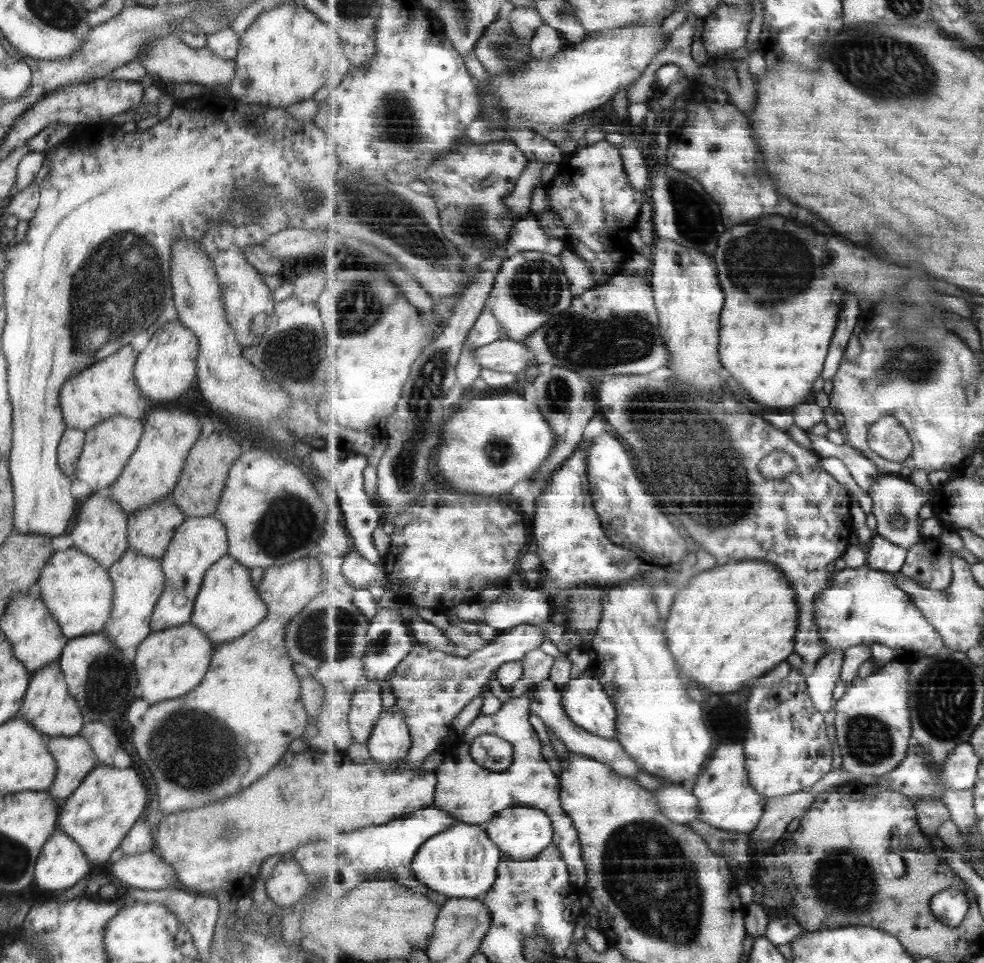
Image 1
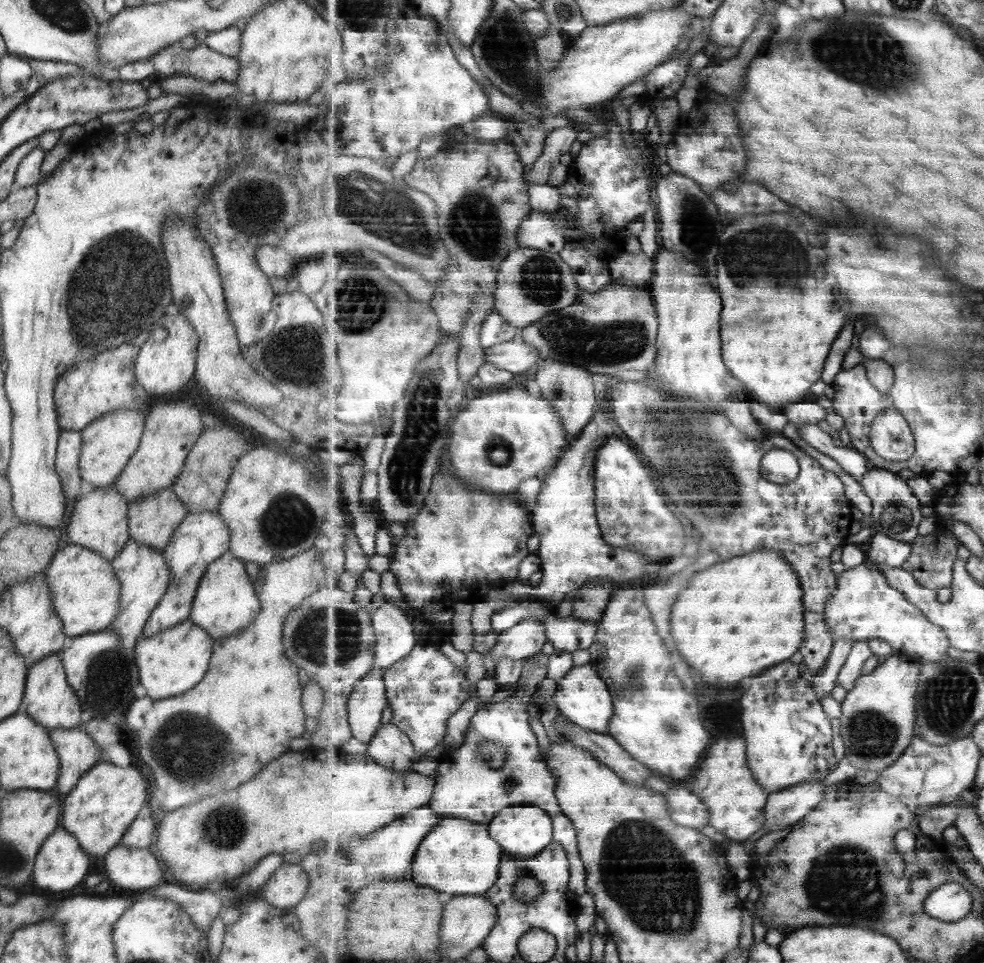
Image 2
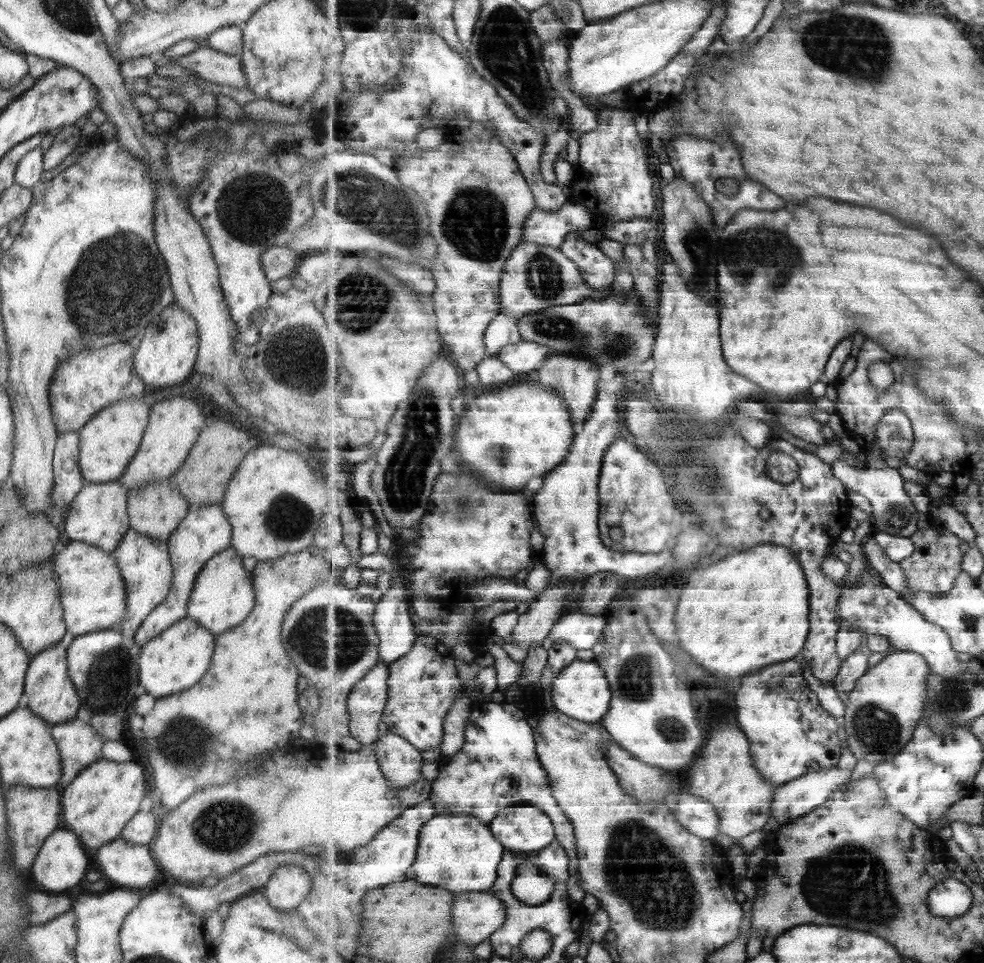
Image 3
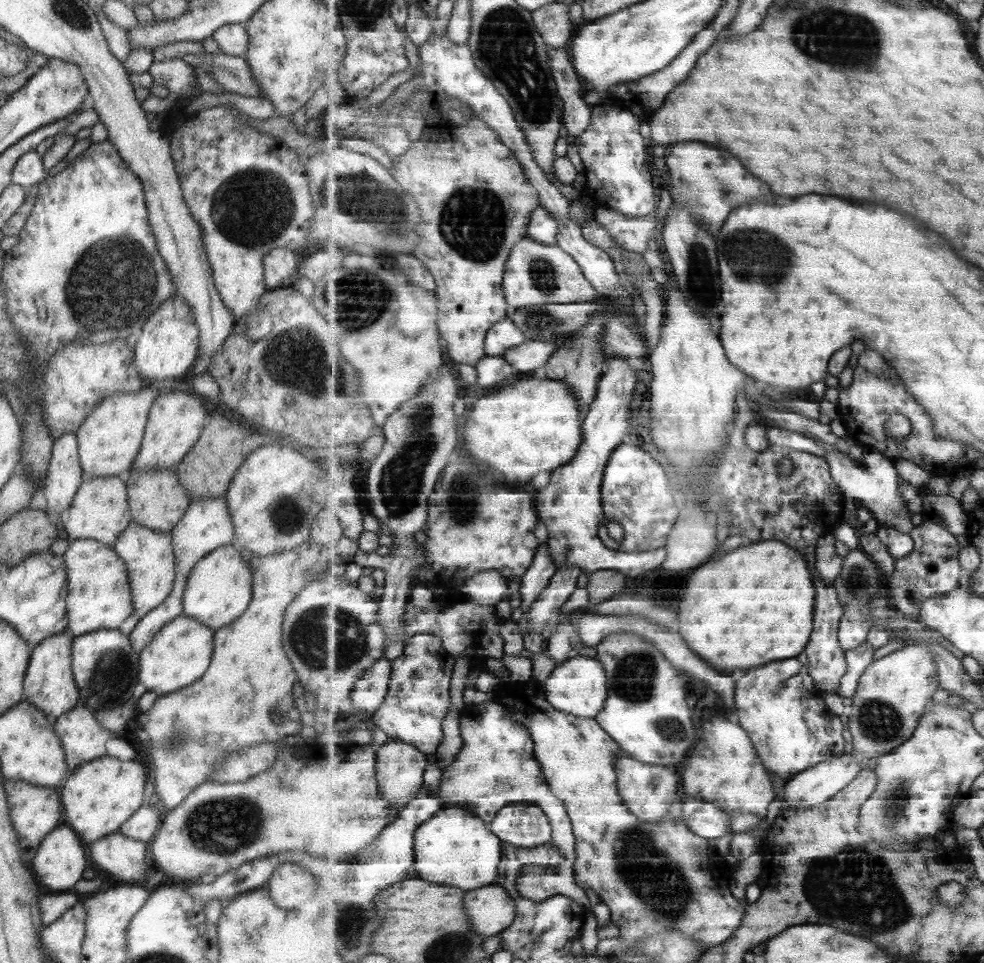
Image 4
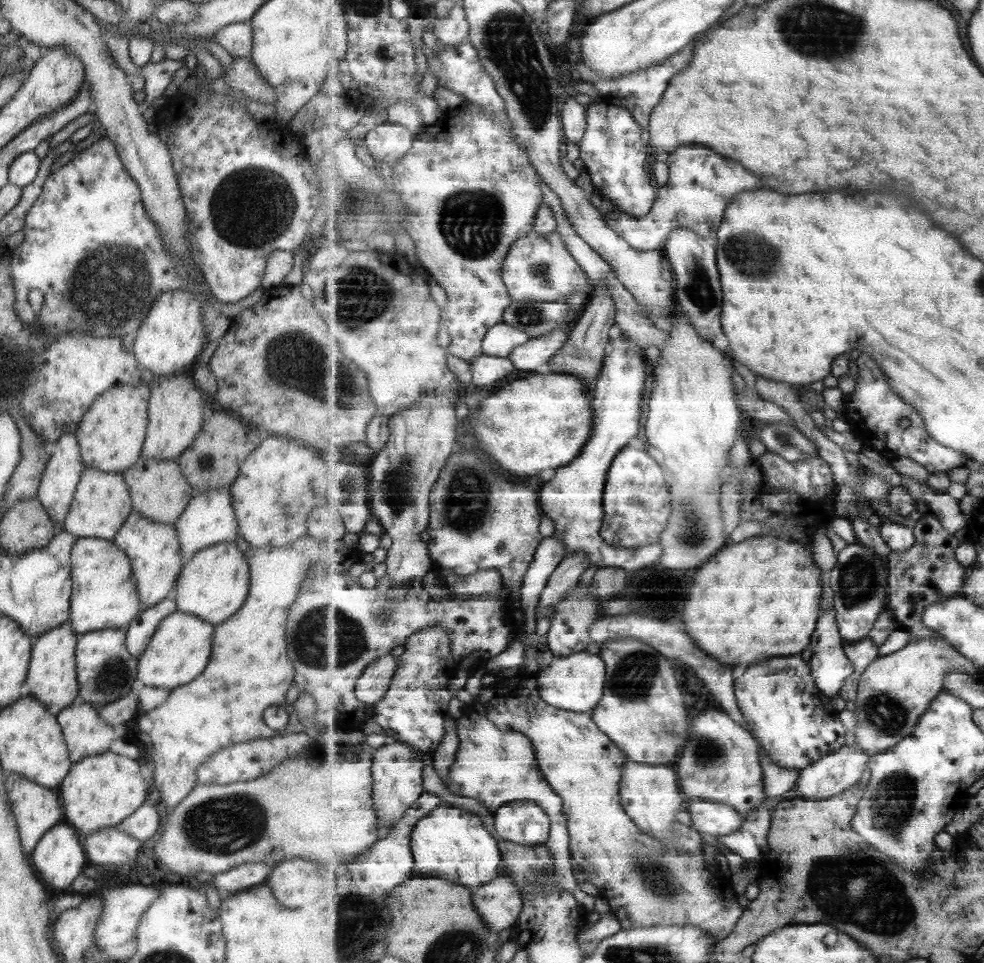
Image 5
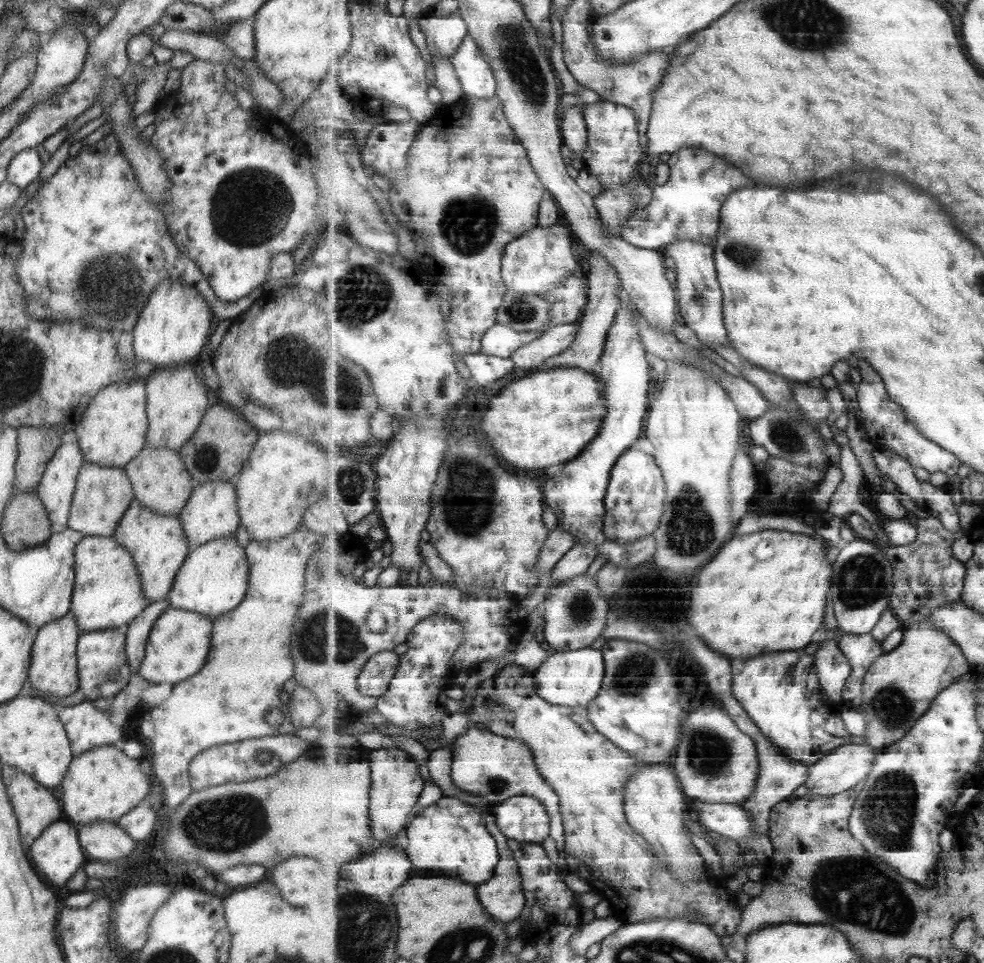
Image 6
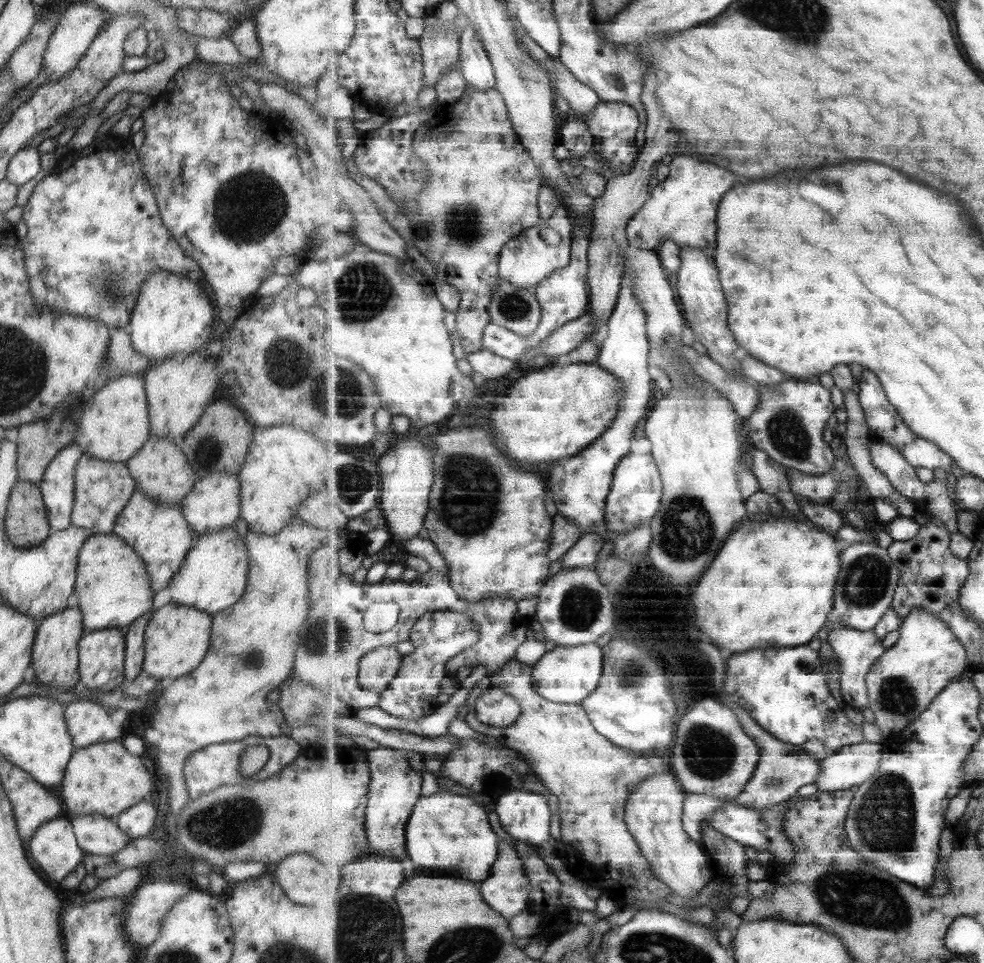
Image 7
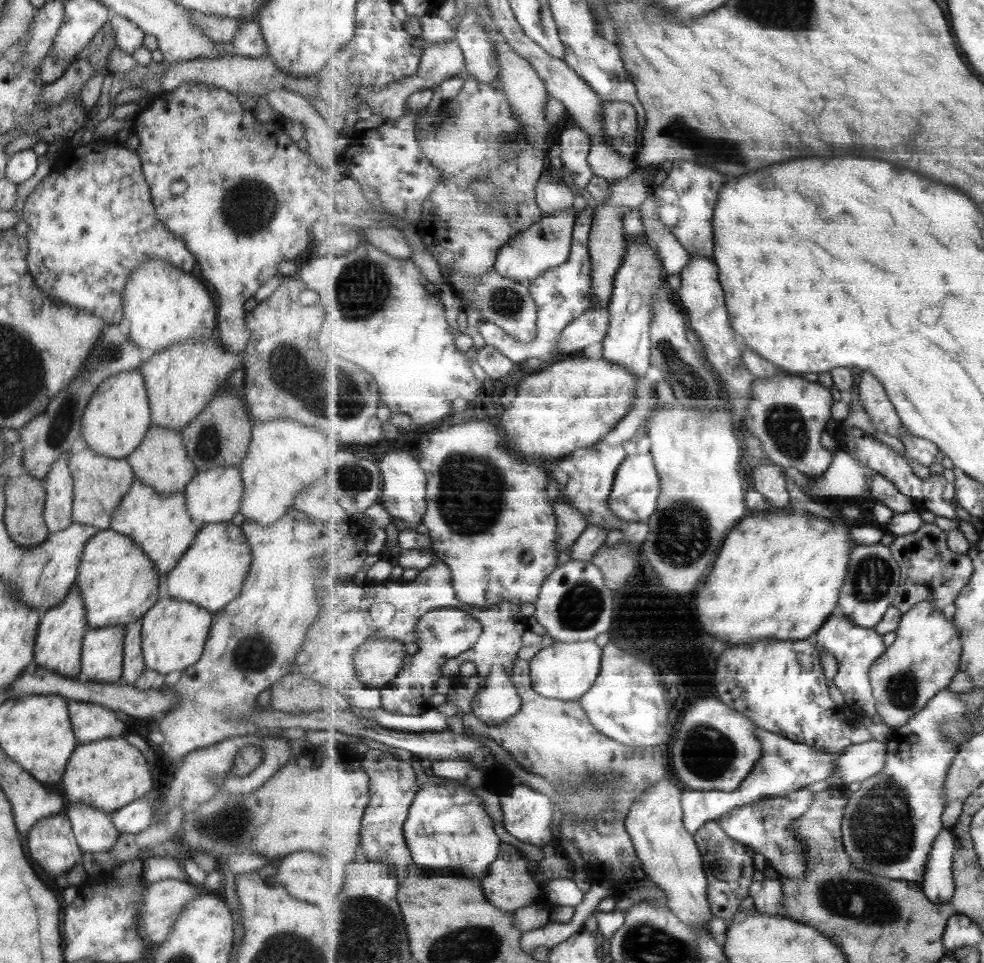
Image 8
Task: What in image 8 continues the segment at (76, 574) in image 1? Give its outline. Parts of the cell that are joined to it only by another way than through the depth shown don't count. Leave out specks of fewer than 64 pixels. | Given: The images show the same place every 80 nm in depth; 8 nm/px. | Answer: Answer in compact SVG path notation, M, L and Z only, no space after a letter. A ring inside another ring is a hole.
M98 529L87 539L74 580L84 602L89 628L103 625L128 626L156 603L159 574L149 561L132 538L114 530Z

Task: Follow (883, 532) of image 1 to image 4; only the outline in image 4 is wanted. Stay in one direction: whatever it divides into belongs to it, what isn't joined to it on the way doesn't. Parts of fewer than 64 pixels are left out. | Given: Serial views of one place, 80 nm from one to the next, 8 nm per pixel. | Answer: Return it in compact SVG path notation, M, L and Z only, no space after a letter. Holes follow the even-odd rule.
M821 439L816 441L826 450L825 458L830 463L832 477L845 497L863 503L871 513L871 517L877 520L878 526L893 527L906 533L910 533L915 528L913 520L917 516L908 509L908 505L900 495L899 474L891 460L877 450L862 447L862 462L858 463L846 454L844 447L826 443Z

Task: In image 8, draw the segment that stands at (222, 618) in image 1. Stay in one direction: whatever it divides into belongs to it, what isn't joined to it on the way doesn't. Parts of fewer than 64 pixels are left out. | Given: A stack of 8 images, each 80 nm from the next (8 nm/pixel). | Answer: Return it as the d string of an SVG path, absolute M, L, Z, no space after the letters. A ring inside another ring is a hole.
M231 520L212 521L198 526L195 538L190 543L191 546L187 547L176 566L166 573L167 594L169 597L196 604L214 613L239 596L250 568L251 547L243 531Z

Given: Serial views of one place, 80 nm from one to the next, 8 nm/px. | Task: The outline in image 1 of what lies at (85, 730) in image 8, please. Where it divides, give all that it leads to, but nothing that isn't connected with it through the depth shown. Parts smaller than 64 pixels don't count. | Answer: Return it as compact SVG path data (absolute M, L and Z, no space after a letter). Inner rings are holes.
M79 734L50 736L46 745L55 759L55 777L47 792L62 805L99 762L86 738Z

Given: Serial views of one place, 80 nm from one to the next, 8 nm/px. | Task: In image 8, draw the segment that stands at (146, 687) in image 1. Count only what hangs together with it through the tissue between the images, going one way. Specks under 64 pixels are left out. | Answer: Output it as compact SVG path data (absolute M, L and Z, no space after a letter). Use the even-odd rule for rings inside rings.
M173 597L158 600L140 618L140 645L144 668L167 674L195 664L202 655L211 626L212 613L196 604Z

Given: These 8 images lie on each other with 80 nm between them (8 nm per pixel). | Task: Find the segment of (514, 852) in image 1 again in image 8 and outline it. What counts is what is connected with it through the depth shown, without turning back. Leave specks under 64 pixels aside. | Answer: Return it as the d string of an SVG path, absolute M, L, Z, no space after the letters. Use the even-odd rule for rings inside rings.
M515 782L515 787L500 798L500 806L503 812L503 824L506 831L523 843L536 845L543 848L554 841L551 833L551 822L553 822L553 802L549 796Z

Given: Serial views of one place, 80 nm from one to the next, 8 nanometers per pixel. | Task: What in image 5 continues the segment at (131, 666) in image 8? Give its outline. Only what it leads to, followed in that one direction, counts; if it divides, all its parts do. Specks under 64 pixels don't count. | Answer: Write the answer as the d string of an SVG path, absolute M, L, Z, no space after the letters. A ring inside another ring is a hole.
M172 589L167 598L143 609L127 624L124 645L132 658L138 660L147 648L147 643L156 626L163 618L175 610L176 602L174 601L174 589Z

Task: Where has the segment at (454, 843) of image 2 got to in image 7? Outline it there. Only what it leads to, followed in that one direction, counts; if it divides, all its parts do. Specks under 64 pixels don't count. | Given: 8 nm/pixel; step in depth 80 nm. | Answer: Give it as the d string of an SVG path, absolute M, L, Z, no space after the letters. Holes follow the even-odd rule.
M444 788L433 796L422 796L410 814L406 830L411 862L423 868L441 868L445 874L465 880L487 880L499 858L499 836L493 832L487 810L473 797L459 796Z

